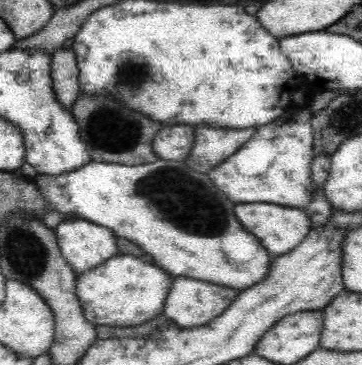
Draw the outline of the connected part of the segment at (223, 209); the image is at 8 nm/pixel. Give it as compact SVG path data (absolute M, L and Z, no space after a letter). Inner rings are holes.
M155 160L145 166L125 166L113 162L87 162L71 172L63 174L37 174L33 178L35 188L47 202L43 222L49 228L57 228L61 222L67 222L69 216L75 216L85 222L99 224L115 232L117 238L127 238L141 246L153 260L167 268L173 276L191 276L193 280L213 282L221 286L235 288L237 292L251 288L255 282L261 282L267 276L267 268L273 260L257 240L249 232L237 224L233 216L233 202L227 196L221 196L213 184L209 184L209 176L193 172L183 162L177 160Z

